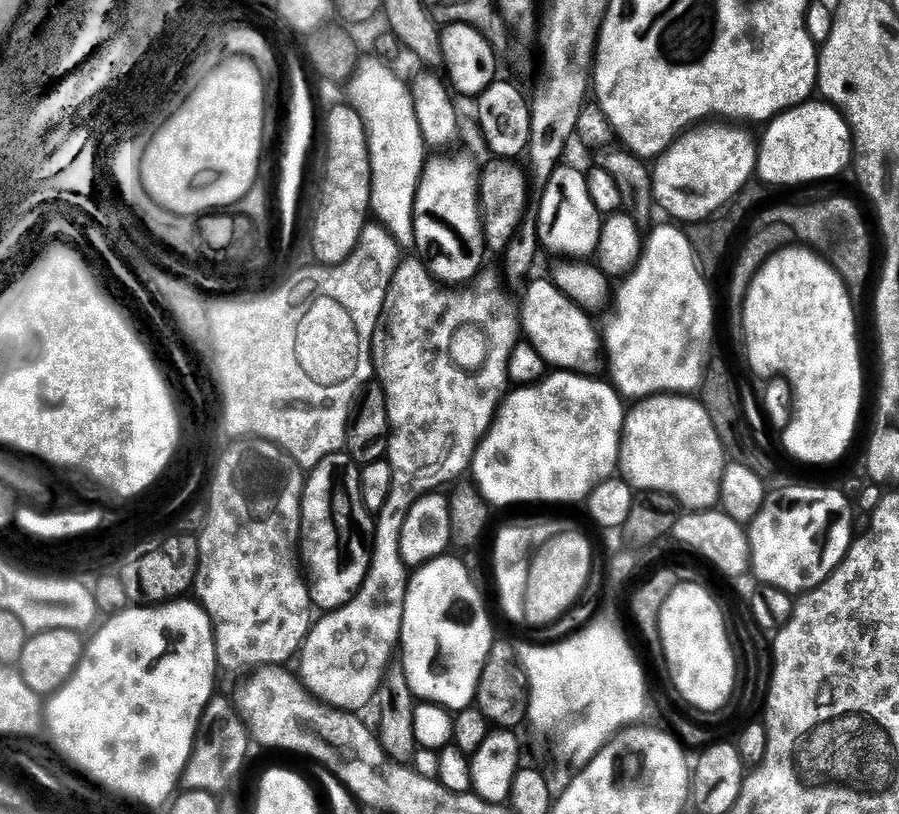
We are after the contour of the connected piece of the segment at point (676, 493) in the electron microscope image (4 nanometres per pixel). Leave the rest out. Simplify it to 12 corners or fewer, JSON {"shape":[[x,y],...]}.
{"shape":[[688,394],[637,399],[618,472],[681,509],[720,504],[726,453]]}

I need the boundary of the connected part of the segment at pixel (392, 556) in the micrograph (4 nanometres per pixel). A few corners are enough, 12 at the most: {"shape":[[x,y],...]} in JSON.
{"shape":[[401,263],[378,378],[392,492],[372,568],[298,677],[363,713],[402,630],[402,522],[469,471],[522,325]]}

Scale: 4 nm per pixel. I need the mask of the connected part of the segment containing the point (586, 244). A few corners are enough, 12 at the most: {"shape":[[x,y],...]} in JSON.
{"shape":[[568,162],[539,193],[538,236],[564,258],[588,258],[602,213]]}

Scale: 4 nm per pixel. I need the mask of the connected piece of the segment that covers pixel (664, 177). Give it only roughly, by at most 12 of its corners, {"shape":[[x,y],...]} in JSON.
{"shape":[[708,122],[651,169],[673,221],[707,220],[756,176],[758,144]]}

